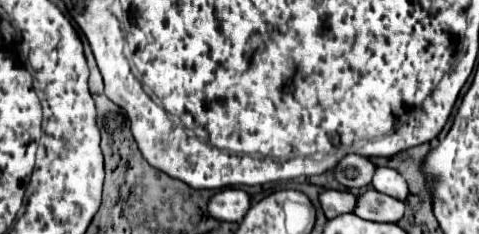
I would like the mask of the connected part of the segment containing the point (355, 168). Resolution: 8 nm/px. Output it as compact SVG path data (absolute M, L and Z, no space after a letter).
M346 155L338 163L338 167L334 169L334 175L344 187L352 189L352 187L366 187L366 185L370 185L370 181L374 177L374 171L376 171L376 165L368 157Z

